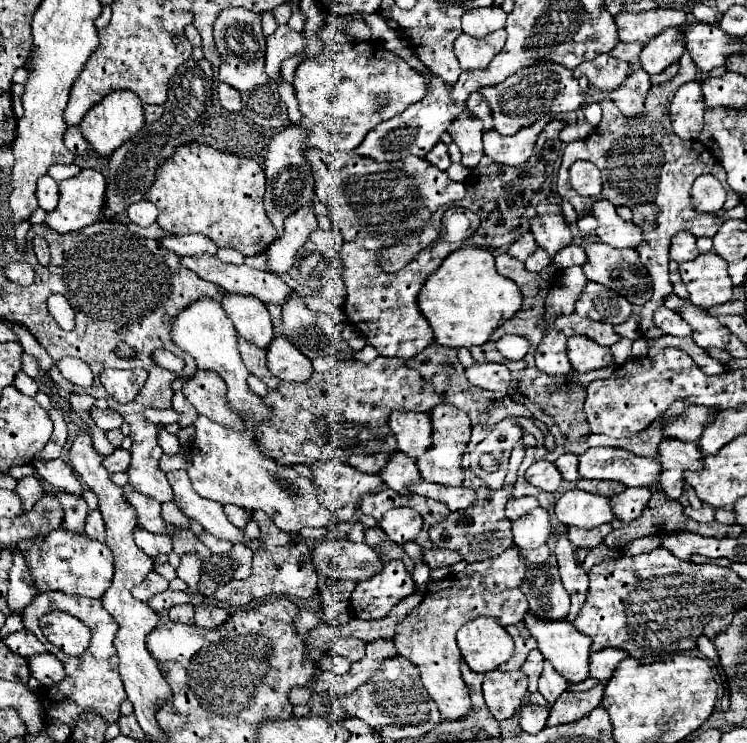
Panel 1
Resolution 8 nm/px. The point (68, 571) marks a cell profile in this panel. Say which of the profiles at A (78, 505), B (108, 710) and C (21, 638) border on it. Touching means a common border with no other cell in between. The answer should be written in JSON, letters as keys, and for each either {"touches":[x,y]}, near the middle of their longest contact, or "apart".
{"A":{"touches":[71,532]},"B":{"touches":[69,594]},"C":"apart"}

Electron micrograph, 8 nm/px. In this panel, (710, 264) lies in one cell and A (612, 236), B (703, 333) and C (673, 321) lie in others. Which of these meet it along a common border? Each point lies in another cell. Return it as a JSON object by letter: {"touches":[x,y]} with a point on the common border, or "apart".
{"A":"apart","B":{"touches":[695,305]},"C":"apart"}

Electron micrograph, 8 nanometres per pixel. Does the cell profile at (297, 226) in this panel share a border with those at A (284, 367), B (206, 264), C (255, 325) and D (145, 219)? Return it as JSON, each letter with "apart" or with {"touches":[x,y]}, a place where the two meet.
{"A":"apart","B":{"touches":[274,272]},"C":"apart","D":"apart"}

